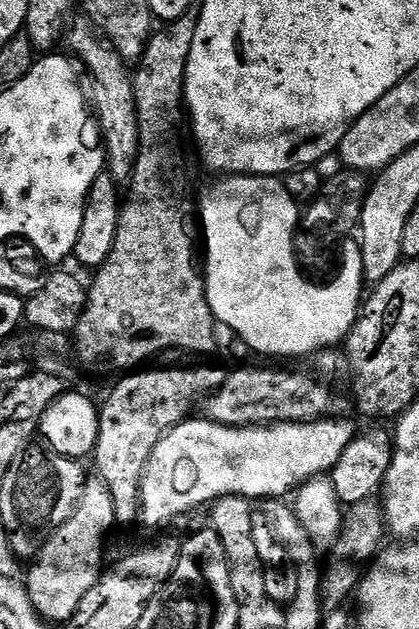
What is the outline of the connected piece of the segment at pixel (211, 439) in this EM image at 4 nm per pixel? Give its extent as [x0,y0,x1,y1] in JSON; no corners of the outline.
[138,419,356,529]

